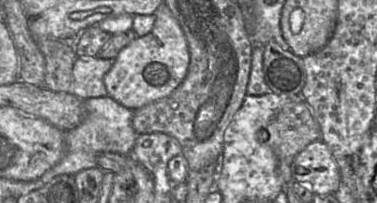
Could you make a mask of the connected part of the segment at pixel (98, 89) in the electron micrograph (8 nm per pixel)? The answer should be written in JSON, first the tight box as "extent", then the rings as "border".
{"extent":[72,56,114,100],"border":[[[77,56],[72,67],[72,93],[81,100],[107,96],[104,76],[114,59]]]}

